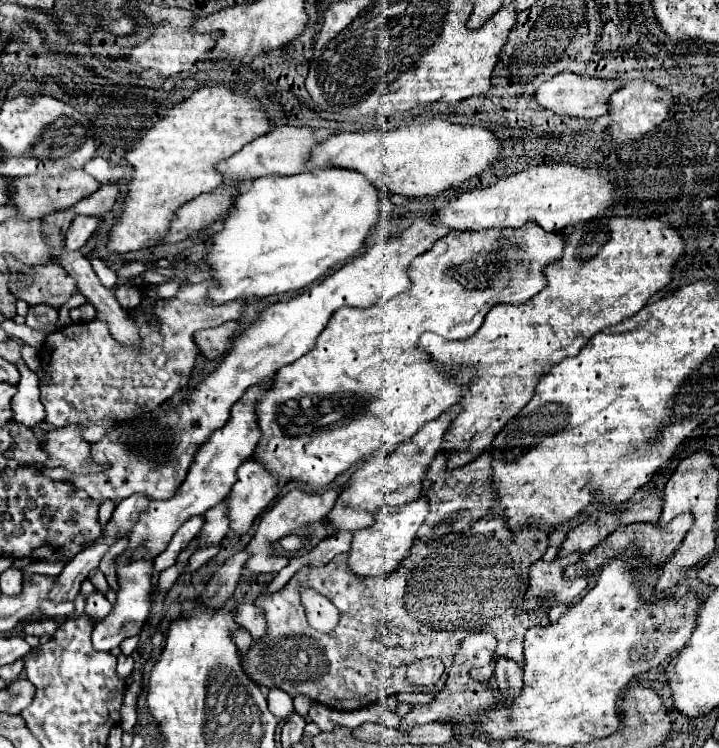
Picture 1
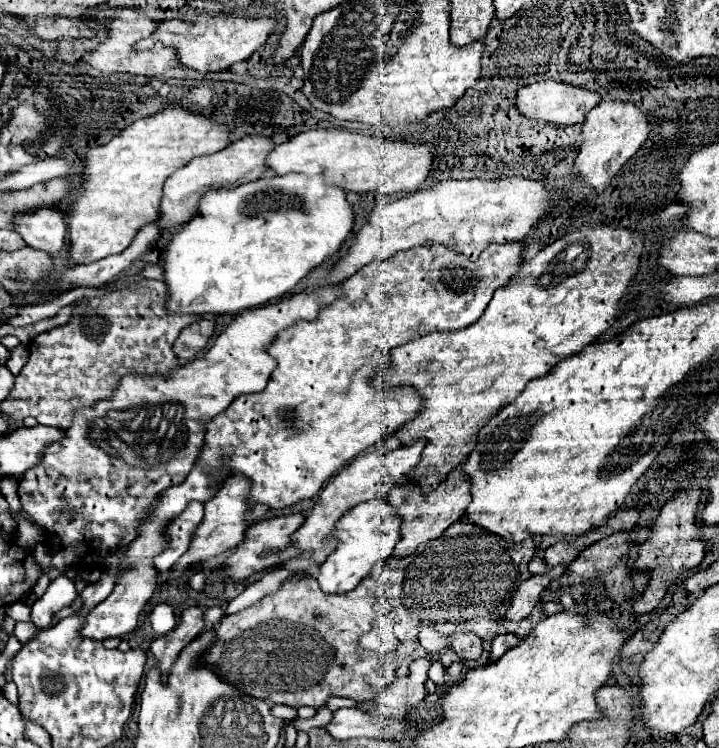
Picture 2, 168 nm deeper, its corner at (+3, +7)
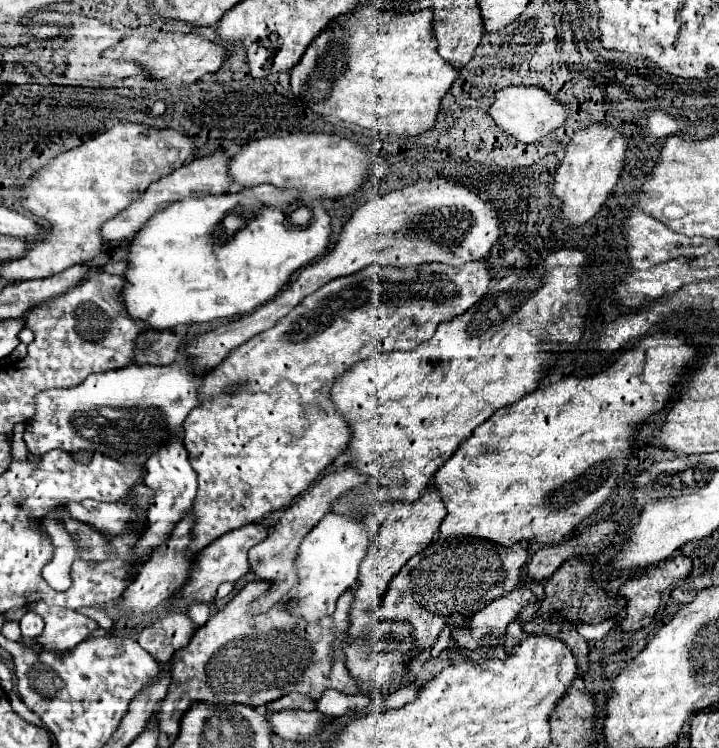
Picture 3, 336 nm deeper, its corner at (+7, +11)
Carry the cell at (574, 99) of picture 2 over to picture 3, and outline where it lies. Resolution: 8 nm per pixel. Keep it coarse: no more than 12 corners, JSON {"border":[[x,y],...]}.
{"border":[[508,86],[490,116],[522,144],[564,124],[566,106],[542,88]]}

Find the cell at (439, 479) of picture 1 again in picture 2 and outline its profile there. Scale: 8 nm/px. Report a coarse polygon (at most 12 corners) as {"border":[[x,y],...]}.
{"border":[[454,468],[428,494],[398,484],[388,502],[402,516],[392,556],[408,556],[460,520],[470,478]]}

